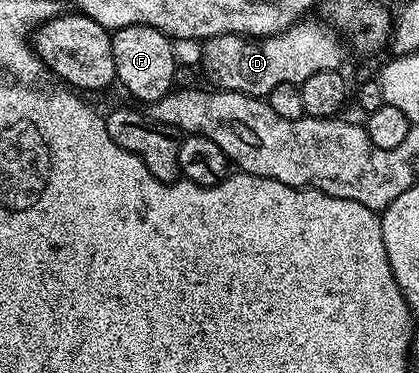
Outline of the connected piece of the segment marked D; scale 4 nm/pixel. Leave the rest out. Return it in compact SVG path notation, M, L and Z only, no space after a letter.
M310 16L294 26L289 26L285 34L273 34L267 38L225 34L205 39L200 49L202 70L214 81L213 85L217 89L265 99L280 84L297 86L308 80L308 76L316 76L316 72L342 70L347 47L342 35L329 22L317 22L314 16Z

